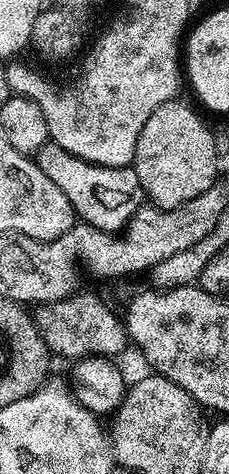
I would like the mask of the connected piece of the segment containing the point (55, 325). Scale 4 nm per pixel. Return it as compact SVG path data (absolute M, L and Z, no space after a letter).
M77 291L61 301L49 301L35 314L34 320L40 336L48 344L49 354L60 357L107 357L119 358L124 348L129 348L130 338L125 322L116 318L116 313L96 293Z

